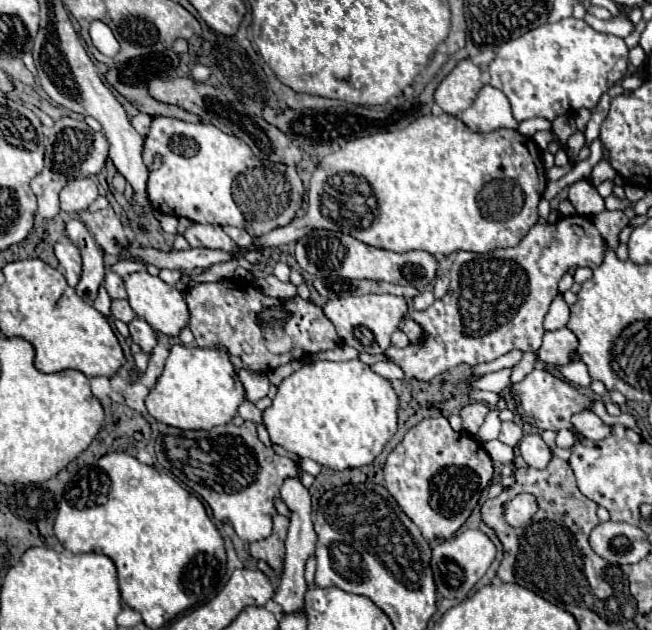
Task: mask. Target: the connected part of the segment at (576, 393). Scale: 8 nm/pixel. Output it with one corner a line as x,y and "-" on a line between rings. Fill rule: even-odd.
535,368
521,382
511,384
511,396
513,396
515,402
517,402
517,390
519,390
517,414
521,416
521,420
529,422
531,426
535,426
539,430
553,430
553,432
559,432
563,428
573,430
571,416
579,414
579,412
587,412
593,406
593,400
589,396
585,396
571,382
567,382
565,378
549,372
547,368
543,368
543,370

